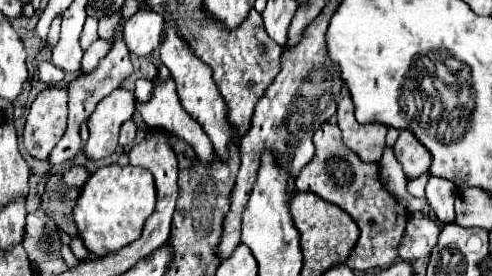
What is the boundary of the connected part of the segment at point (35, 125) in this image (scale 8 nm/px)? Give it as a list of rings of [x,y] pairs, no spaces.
[[[48,87],[34,103],[24,125],[24,147],[40,161],[48,161],[52,149],[62,139],[68,119],[68,93],[66,89]]]

